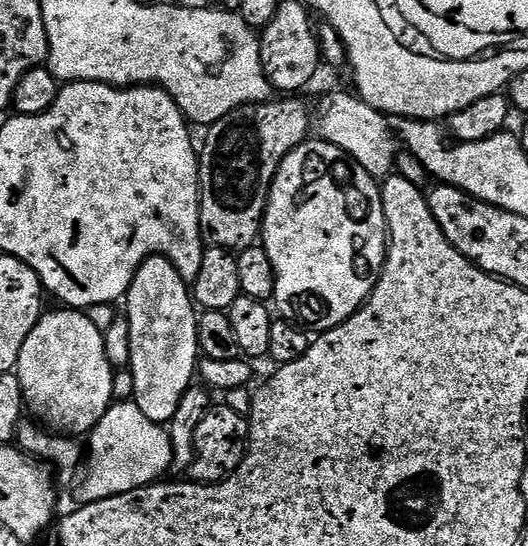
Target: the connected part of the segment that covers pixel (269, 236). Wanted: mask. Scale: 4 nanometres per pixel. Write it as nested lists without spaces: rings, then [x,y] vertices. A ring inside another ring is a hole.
[[[321,137],[307,138],[306,142],[296,149],[292,149],[288,153],[288,157],[284,157],[284,161],[276,173],[274,184],[270,187],[270,196],[266,202],[266,216],[262,218],[260,243],[268,253],[268,261],[272,261],[272,269],[274,270],[274,297],[272,303],[276,311],[276,306],[278,306],[279,312],[277,311],[277,314],[285,322],[293,323],[294,326],[301,327],[310,333],[330,331],[332,328],[338,327],[341,323],[353,317],[362,308],[363,303],[374,292],[374,286],[378,284],[378,279],[382,275],[382,266],[386,264],[388,228],[386,226],[386,218],[384,217],[384,209],[382,208],[382,193],[379,184],[353,157],[348,153],[344,153],[344,149],[327,143]]]

